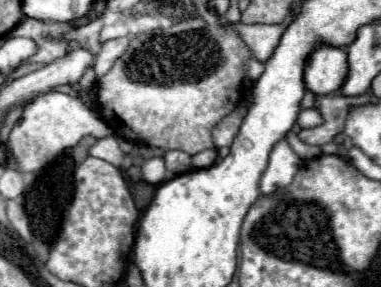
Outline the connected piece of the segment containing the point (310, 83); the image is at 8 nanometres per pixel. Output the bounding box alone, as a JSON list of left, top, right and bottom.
[305,44,347,94]

